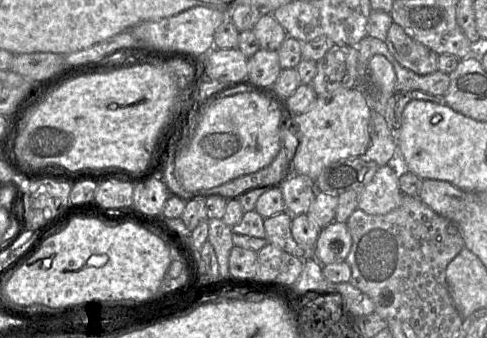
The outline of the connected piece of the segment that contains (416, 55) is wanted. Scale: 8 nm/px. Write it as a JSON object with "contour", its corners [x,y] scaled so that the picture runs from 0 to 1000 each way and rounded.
{"contour":[[[813,68],[801,77],[791,127],[811,178],[858,222],[899,210],[899,169],[891,151],[842,109]]]}

